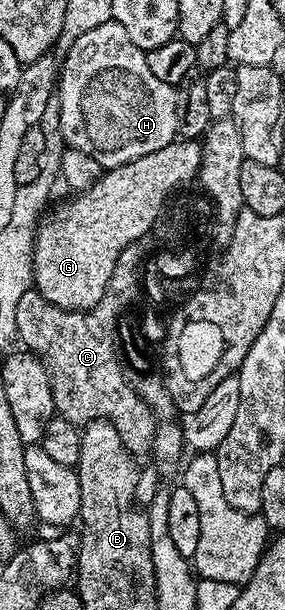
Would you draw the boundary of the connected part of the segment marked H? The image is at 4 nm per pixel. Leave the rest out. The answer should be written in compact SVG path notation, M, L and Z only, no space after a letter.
M119 23L96 25L77 38L61 60L56 94L60 97L60 129L65 146L92 156L99 168L128 165L128 161L148 157L148 153L156 153L175 142L178 135L179 92L153 75L152 69L148 69L146 52L132 45L132 37Z

